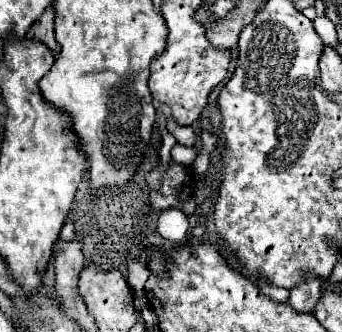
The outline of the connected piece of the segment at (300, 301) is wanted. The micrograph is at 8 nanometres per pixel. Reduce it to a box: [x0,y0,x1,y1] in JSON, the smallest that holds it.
[290,273,322,313]

